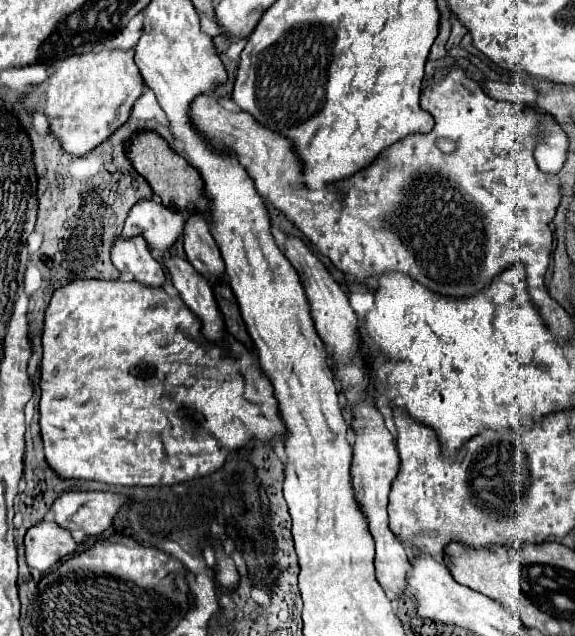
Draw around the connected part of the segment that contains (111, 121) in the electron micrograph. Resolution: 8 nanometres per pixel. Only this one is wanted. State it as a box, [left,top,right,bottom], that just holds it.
[24,48,144,156]

